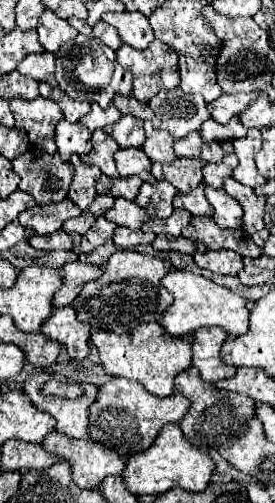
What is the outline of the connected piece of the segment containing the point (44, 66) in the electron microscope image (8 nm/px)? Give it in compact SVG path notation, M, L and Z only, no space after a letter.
M34 53L34 55L28 55L20 65L18 65L18 71L26 77L32 77L36 81L46 81L50 83L52 87L58 85L56 79L54 79L54 53Z

